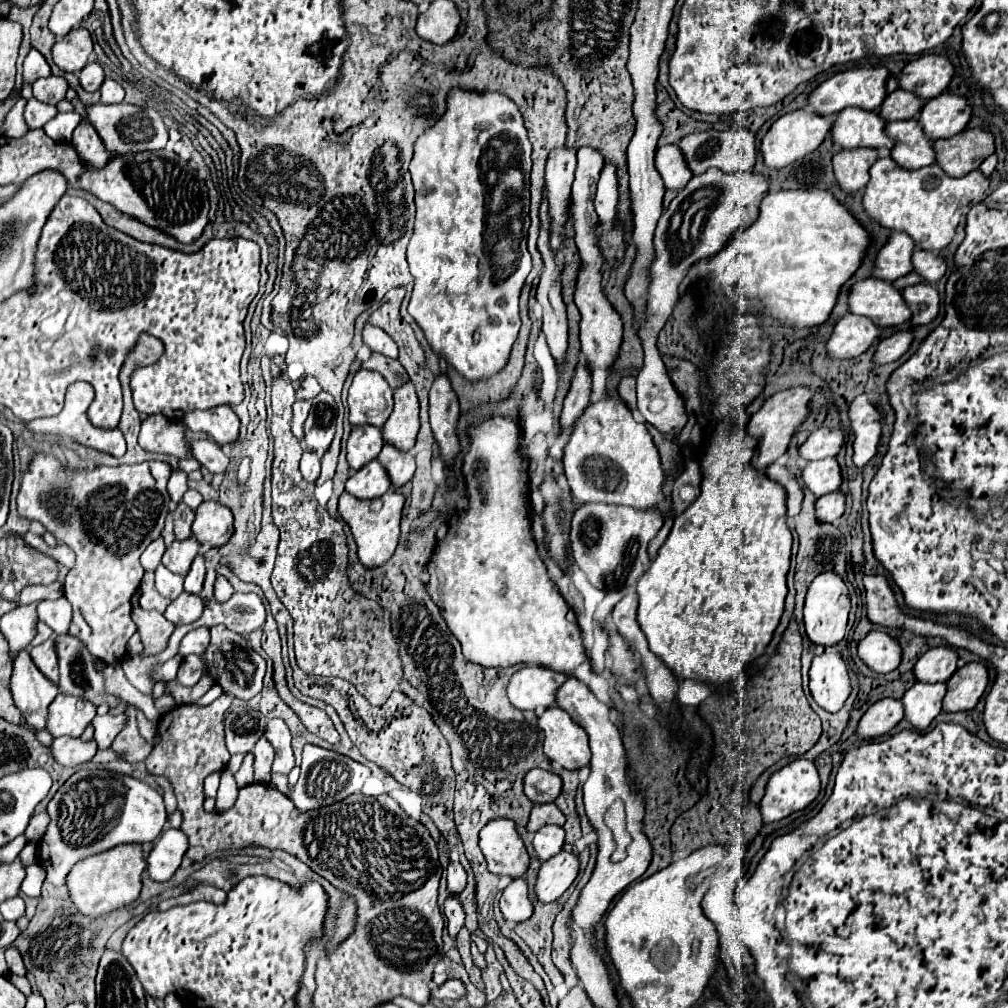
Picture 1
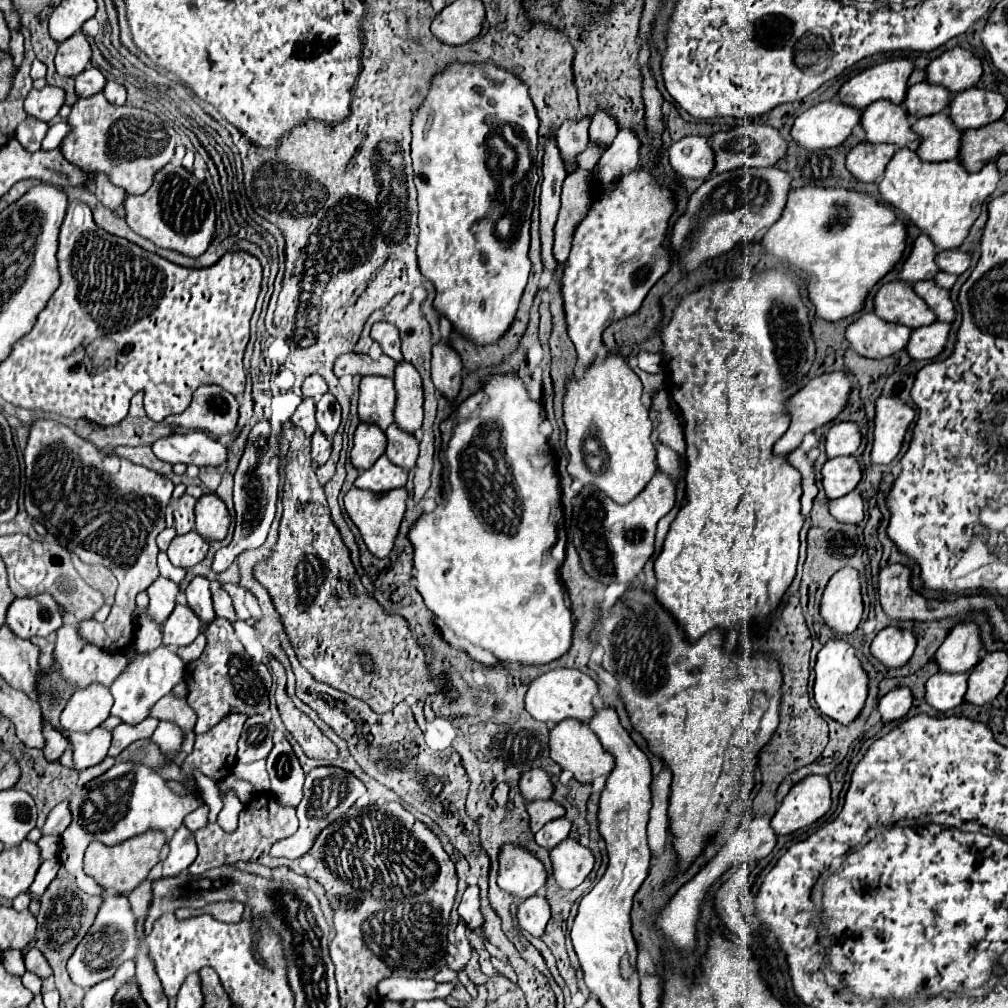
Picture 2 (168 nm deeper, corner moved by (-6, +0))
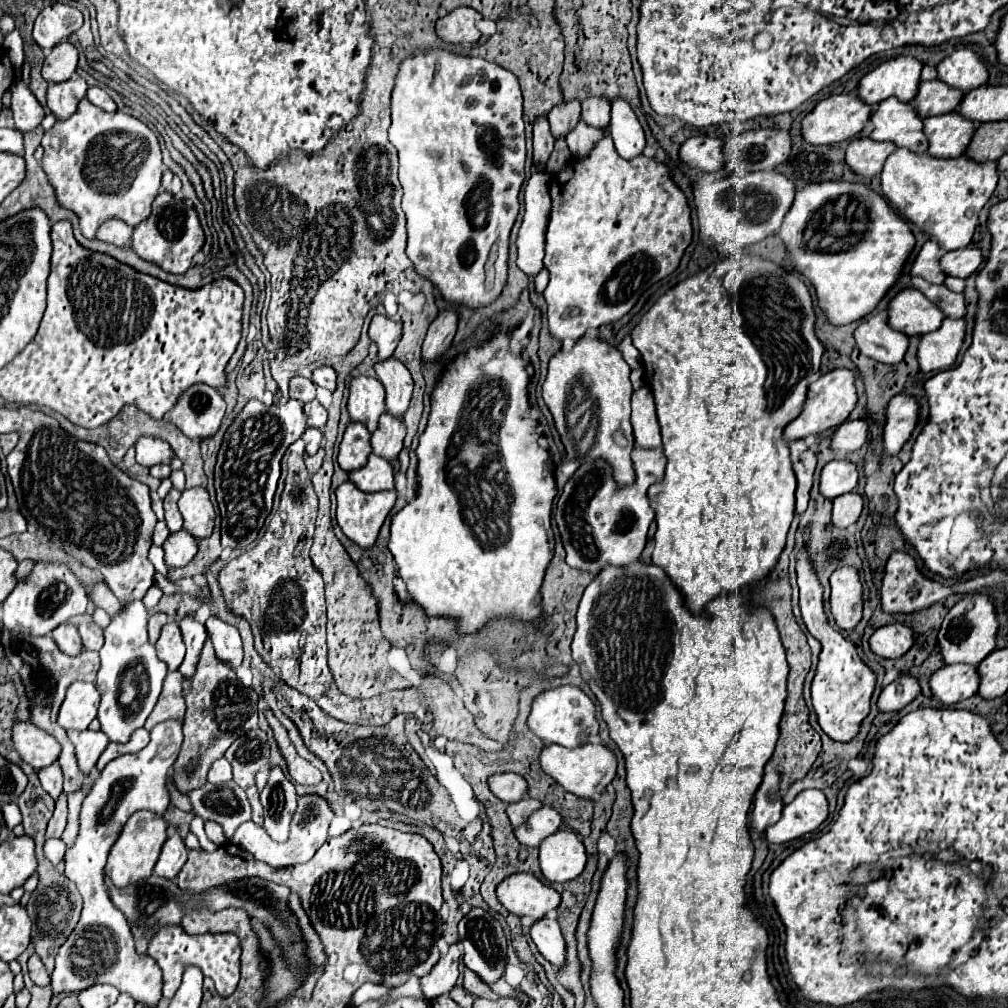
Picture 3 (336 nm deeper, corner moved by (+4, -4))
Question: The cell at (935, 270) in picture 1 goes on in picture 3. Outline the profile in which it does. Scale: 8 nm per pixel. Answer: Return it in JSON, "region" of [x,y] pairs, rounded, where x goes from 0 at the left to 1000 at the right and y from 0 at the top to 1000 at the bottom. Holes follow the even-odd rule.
{"region":[[[952,246],[946,250],[938,250],[933,256],[933,266],[940,274],[958,276],[958,274],[966,272],[974,264],[974,260],[976,260],[976,256],[970,246]]]}

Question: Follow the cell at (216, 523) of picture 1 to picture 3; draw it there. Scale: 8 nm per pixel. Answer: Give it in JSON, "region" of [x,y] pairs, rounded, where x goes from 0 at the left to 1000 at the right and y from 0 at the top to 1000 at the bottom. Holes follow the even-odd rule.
{"region":[[[185,484],[177,496],[177,502],[183,514],[183,524],[192,534],[206,534],[210,530],[214,508],[204,484]]]}

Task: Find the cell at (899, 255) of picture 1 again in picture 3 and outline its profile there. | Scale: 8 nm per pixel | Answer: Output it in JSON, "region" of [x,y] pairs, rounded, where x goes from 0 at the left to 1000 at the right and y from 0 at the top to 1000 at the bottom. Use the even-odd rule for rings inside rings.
{"region":[[[921,238],[915,244],[915,248],[911,250],[911,254],[903,266],[903,274],[913,274],[919,280],[933,282],[938,272],[931,264],[931,248],[933,248],[933,244],[927,238]]]}

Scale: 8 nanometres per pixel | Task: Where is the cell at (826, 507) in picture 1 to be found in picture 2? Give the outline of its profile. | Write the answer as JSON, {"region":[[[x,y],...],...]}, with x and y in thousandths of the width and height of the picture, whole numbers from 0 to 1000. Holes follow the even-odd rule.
{"region":[[[843,488],[835,494],[823,496],[823,508],[831,518],[837,520],[853,520],[857,516],[857,498],[851,488]]]}

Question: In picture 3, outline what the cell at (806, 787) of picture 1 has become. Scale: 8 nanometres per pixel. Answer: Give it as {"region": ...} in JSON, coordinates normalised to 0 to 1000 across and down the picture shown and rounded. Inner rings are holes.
{"region":[[[813,784],[794,786],[782,800],[778,800],[774,813],[760,823],[762,835],[782,835],[810,823],[821,810],[821,796]]]}

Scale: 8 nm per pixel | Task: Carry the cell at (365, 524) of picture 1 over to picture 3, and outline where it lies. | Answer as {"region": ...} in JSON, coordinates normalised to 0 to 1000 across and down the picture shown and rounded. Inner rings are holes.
{"region":[[[341,478],[333,486],[333,494],[335,494],[333,514],[339,528],[361,546],[371,542],[375,528],[393,498],[393,490],[391,488],[363,490],[355,486],[349,478]]]}

